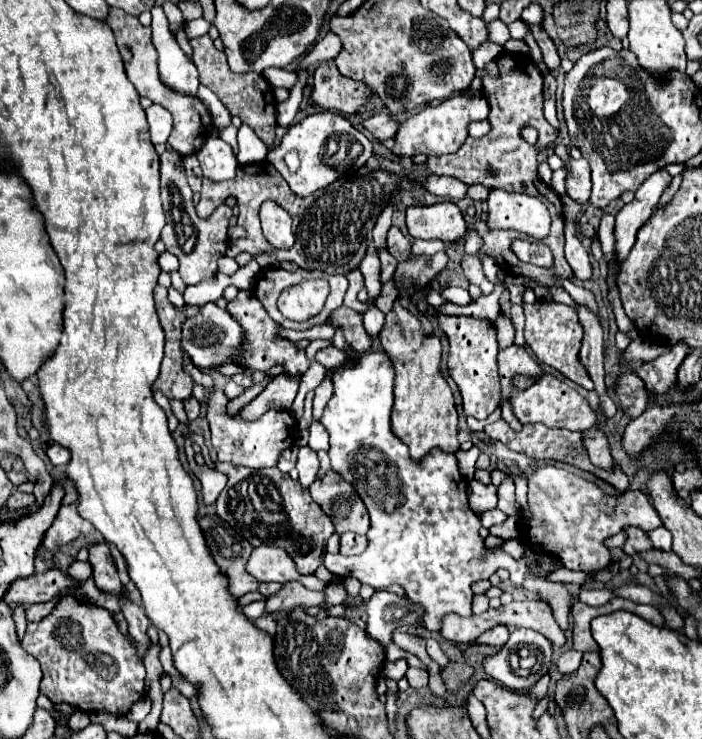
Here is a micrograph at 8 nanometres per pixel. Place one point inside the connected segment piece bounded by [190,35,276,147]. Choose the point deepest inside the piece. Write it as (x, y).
(249, 95)

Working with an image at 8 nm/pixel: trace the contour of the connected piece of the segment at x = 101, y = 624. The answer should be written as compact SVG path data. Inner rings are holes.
M66 597L66 601L60 601L56 609L40 623L28 623L22 647L42 665L44 679L40 683L40 693L52 699L52 703L68 703L74 709L86 713L106 711L112 715L126 715L130 707L144 697L144 665L138 659L134 647L118 631L112 615L102 607Z

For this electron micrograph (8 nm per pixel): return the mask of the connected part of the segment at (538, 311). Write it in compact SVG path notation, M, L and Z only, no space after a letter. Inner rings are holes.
M544 299L536 301L534 305L524 303L522 309L526 315L526 343L532 349L532 353L536 355L536 359L554 367L556 371L560 371L564 377L568 377L576 385L592 391L594 383L588 377L588 373L584 371L584 367L580 367L580 361L578 361L580 343L582 343L582 325L580 325L574 309L568 305L550 303Z

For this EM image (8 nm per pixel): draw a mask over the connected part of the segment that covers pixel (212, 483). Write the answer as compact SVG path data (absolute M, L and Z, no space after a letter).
M189 437L185 438L184 448L189 467L194 471L194 475L200 479L200 483L202 483L202 499L204 499L204 503L212 505L218 499L220 491L224 489L228 477L224 473L212 469L212 467L208 467L208 465L196 465L196 461L194 461L195 452L192 448L193 442Z

